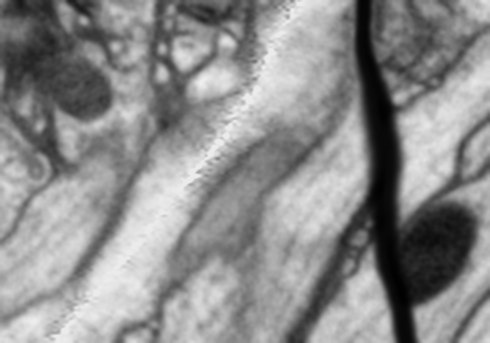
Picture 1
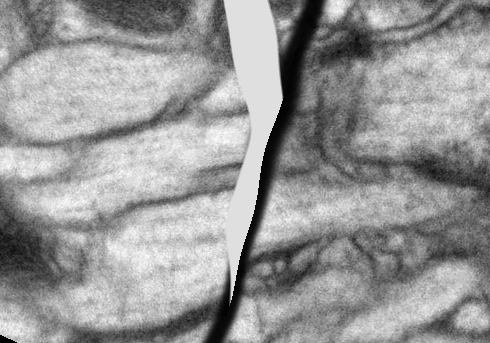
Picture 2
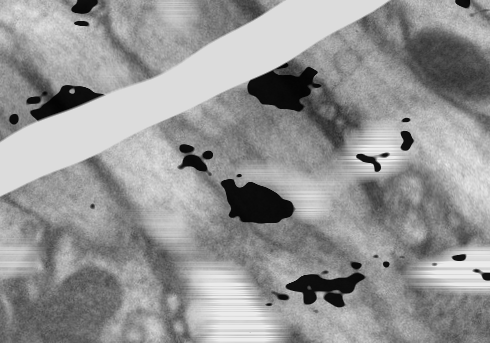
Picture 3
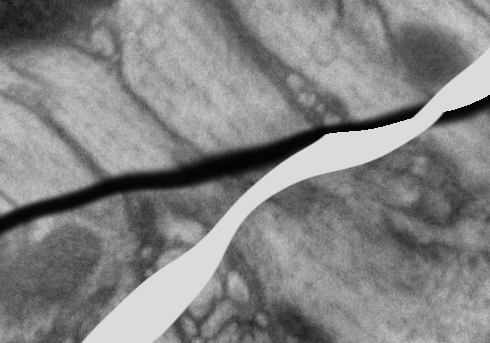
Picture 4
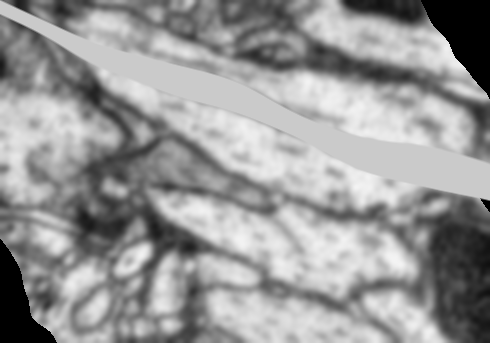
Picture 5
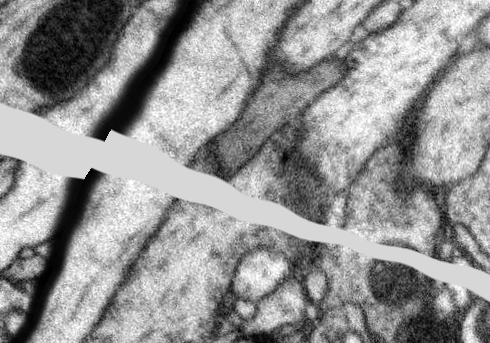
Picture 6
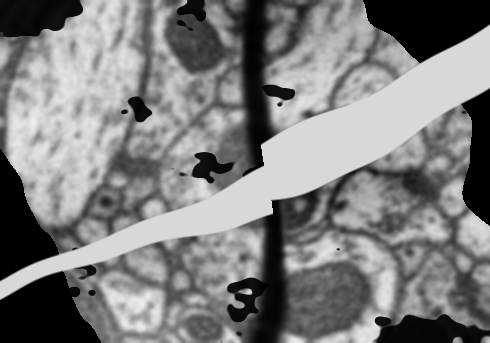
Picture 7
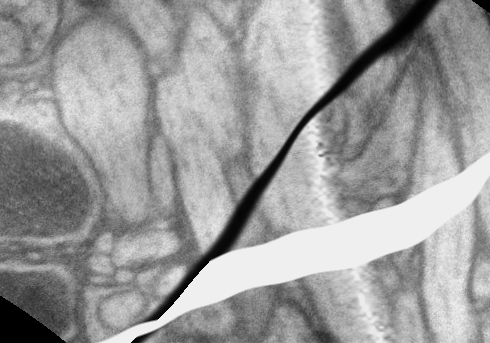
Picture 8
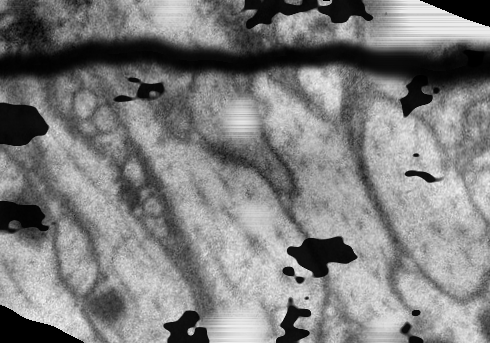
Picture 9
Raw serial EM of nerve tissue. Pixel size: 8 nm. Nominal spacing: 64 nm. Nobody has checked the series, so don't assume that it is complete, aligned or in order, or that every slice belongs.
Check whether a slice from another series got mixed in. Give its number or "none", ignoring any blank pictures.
7

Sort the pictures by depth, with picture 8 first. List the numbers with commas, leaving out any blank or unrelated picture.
8, 5, 2, 9, 4, 3, 1, 6

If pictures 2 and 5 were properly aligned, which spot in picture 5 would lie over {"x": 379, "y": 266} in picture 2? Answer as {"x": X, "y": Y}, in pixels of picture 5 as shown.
{"x": 188, "y": 5}

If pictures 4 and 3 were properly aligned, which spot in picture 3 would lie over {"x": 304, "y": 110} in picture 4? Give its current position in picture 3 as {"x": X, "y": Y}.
{"x": 323, "y": 122}

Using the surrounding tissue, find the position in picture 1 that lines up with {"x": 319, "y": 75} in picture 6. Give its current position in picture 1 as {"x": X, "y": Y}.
{"x": 186, "y": 267}

